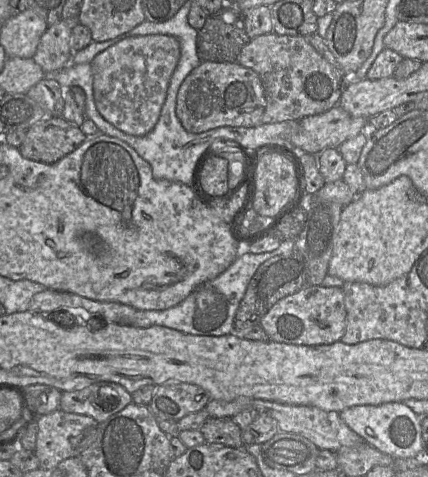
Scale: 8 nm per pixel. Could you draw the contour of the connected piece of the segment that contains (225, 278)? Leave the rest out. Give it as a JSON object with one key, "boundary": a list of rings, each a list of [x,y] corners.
{"boundary":[[[295,240],[282,241],[280,246],[271,252],[254,254],[242,250],[223,273],[197,287],[178,305],[166,310],[137,310],[131,326],[139,328],[163,326],[197,336],[224,336],[233,333],[235,314],[248,283],[259,266],[272,257],[291,254],[295,250]]]}

